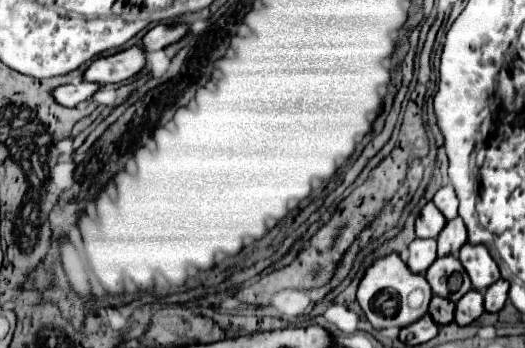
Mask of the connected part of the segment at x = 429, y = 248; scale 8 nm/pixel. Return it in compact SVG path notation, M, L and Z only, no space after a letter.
M416 238L410 244L410 258L406 264L414 274L424 274L432 266L434 260L436 260L436 240Z

